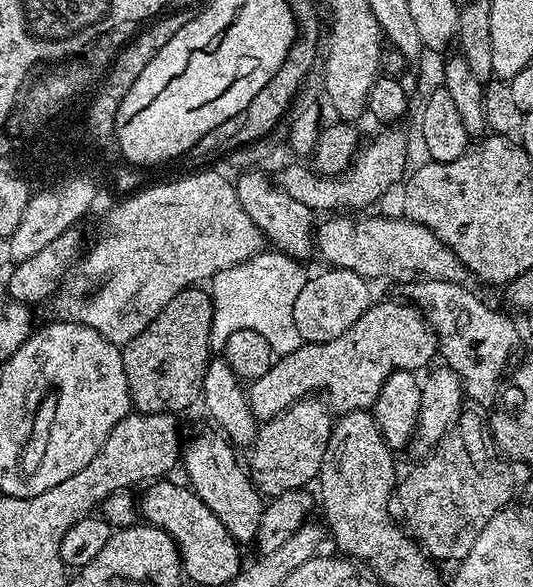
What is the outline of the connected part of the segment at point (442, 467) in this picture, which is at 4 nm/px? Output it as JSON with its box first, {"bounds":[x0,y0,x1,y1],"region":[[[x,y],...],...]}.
{"bounds":[396,408,515,563],"region":[[[463,408],[430,454],[396,485],[396,505],[402,508],[405,528],[438,563],[463,561],[488,519],[515,500],[511,462],[494,442],[487,414],[478,409]]]}

